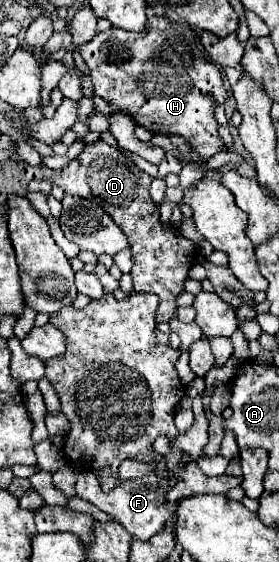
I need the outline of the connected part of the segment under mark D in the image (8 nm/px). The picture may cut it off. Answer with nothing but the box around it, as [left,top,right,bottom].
[44,142,198,322]

